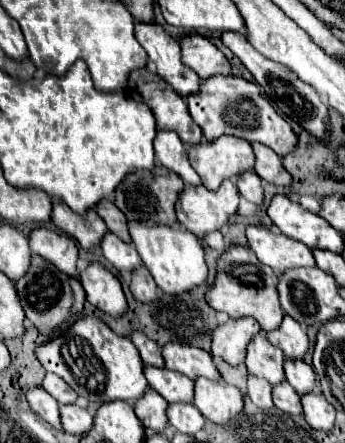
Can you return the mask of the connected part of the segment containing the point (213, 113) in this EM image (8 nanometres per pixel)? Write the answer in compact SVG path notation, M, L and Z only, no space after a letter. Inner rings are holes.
M217 75L213 79L205 79L201 87L201 95L191 95L187 99L189 113L193 121L201 127L207 141L215 141L221 135L235 135L251 143L255 141L263 143L271 147L279 157L285 157L297 149L299 137L295 135L291 125L273 109L273 105L257 89L261 89L257 83L249 83L243 77ZM239 117L247 117L247 123L255 123L255 125L233 125L233 123L239 123Z

